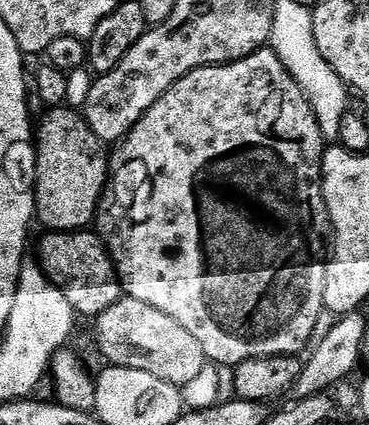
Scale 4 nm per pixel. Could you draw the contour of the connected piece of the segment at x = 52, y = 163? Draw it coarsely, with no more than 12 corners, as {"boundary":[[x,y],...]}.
{"boundary":[[77,109],[36,126],[34,205],[50,232],[87,229],[110,172]]}

